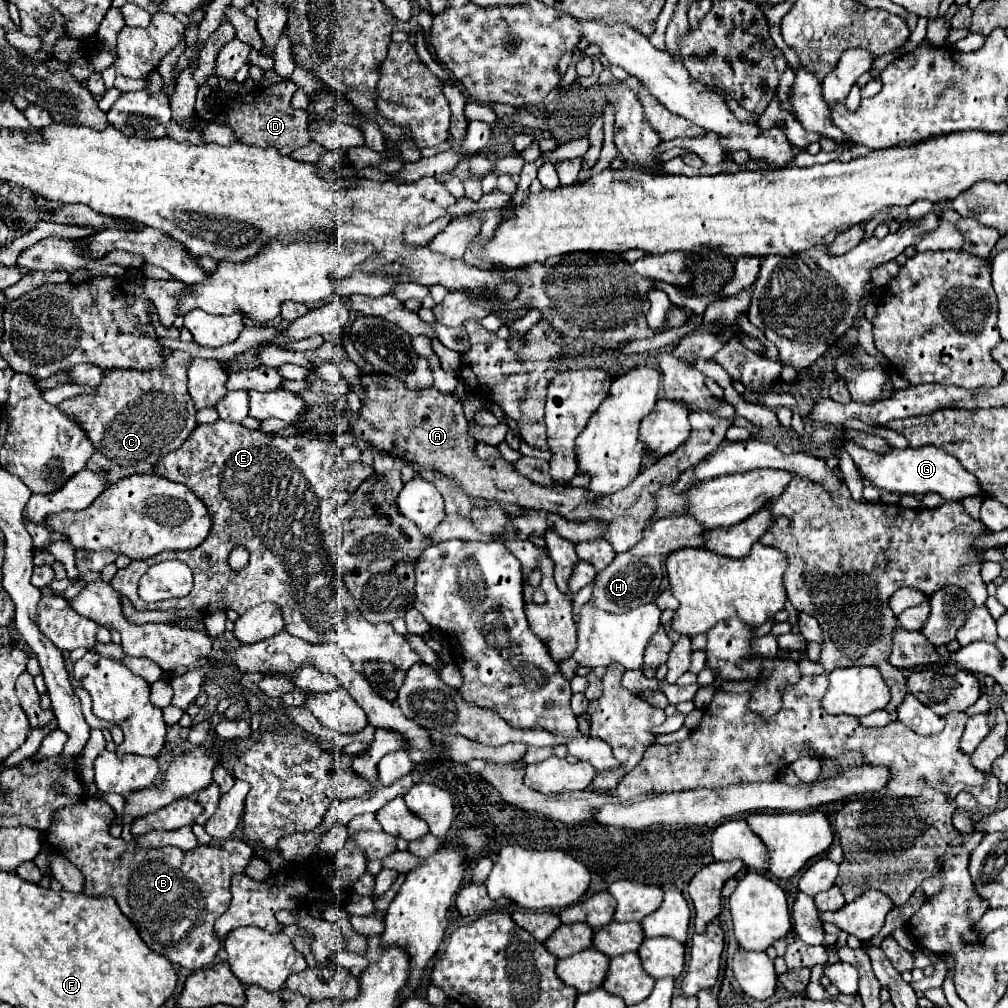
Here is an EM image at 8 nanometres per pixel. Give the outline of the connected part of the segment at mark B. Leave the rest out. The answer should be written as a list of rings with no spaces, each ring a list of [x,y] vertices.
[[[88,797],[76,805],[64,807],[52,815],[52,825],[46,831],[46,843],[62,853],[70,863],[74,863],[84,875],[84,893],[88,897],[114,897],[120,905],[122,913],[136,925],[140,937],[146,945],[168,957],[176,967],[184,967],[188,971],[198,971],[214,963],[216,953],[220,949],[220,941],[214,935],[214,921],[228,909],[230,905],[230,879],[236,873],[242,873],[244,867],[252,859],[252,847],[240,839],[218,841],[212,845],[196,847],[192,851],[182,849],[156,849],[156,851],[140,851],[134,841],[126,843],[124,839],[114,839],[110,835],[108,823],[116,817],[114,809],[100,799]]]

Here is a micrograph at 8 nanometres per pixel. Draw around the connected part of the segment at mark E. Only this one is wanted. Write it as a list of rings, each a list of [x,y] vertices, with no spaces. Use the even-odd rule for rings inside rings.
[[[216,421],[214,425],[198,425],[192,435],[184,441],[180,451],[164,455],[160,463],[156,463],[156,475],[166,477],[170,481],[188,485],[190,491],[206,503],[212,515],[212,531],[208,541],[204,541],[196,551],[164,551],[150,559],[132,561],[130,567],[118,569],[110,585],[128,601],[136,611],[146,609],[194,609],[206,615],[216,611],[234,609],[242,615],[246,609],[270,601],[276,603],[284,617],[284,631],[304,639],[308,643],[336,643],[344,655],[352,663],[366,663],[366,661],[382,661],[390,663],[398,669],[408,671],[412,665],[422,663],[420,655],[410,647],[404,635],[398,635],[390,623],[368,623],[356,611],[352,603],[352,593],[344,587],[342,575],[336,571],[336,547],[340,537],[334,535],[334,527],[338,521],[338,507],[342,507],[352,493],[366,481],[372,473],[372,465],[364,463],[348,463],[340,451],[336,441],[320,441],[320,439],[306,439],[306,437],[278,437],[260,431],[250,431],[240,423],[230,421]],[[234,547],[246,547],[250,559],[244,569],[234,571],[228,565],[228,555]],[[176,559],[186,563],[194,575],[194,587],[186,597],[160,601],[160,603],[146,603],[138,597],[138,581],[148,571],[148,567]]]

